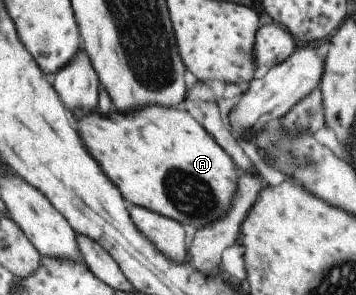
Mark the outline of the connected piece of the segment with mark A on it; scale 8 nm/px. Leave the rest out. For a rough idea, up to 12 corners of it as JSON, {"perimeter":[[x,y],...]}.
{"perimeter":[[146,105],[76,119],[122,197],[218,221],[236,169],[198,120]]}

